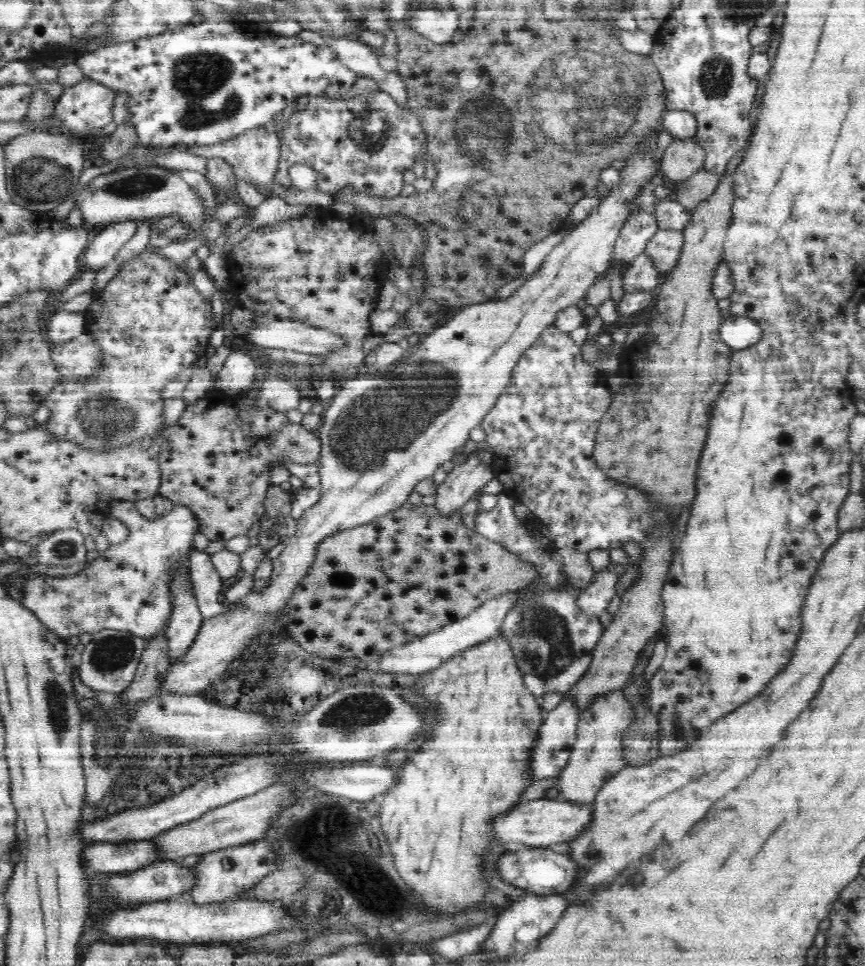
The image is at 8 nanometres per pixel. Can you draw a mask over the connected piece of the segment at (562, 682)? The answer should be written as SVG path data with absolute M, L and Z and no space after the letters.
M501 493L497 496L498 506L494 510L482 511L476 513L475 532L486 539L500 542L502 546L520 560L533 564L537 570L537 577L532 584L526 586L524 590L518 593L514 598L514 604L510 607L501 624L501 636L509 643L513 652L513 658L520 669L526 688L537 698L543 697L546 692L566 693L574 684L591 668L592 652L596 644L599 643L600 636L603 635L605 627L602 626L598 616L584 612L578 605L582 589L575 589L575 586L568 586L562 569L562 563L552 559L552 552L557 548L548 543L546 548L538 548L532 534L526 530L526 524L520 522L514 514L514 499L507 494Z

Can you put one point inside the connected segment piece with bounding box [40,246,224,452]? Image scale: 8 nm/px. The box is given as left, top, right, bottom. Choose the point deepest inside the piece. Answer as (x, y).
(150, 322)

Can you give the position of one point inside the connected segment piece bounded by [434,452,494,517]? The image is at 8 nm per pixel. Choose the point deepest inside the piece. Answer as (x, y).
(465, 480)

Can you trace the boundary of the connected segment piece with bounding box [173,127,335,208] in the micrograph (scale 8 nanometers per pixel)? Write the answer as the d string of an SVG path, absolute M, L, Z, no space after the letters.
M264 127L254 128L252 130L246 130L244 134L232 138L232 140L226 140L226 142L218 142L218 144L212 144L212 146L193 147L190 145L173 145L176 149L186 149L191 154L204 156L206 158L221 158L225 160L234 169L234 174L240 180L245 180L248 184L253 186L265 186L269 190L273 190L273 196L276 198L282 198L284 202L293 204L293 206L318 206L329 207L335 198L332 195L325 195L323 192L316 190L308 191L292 191L274 181L274 174L278 172L278 162L280 162L280 139L276 135L276 132L268 131Z

